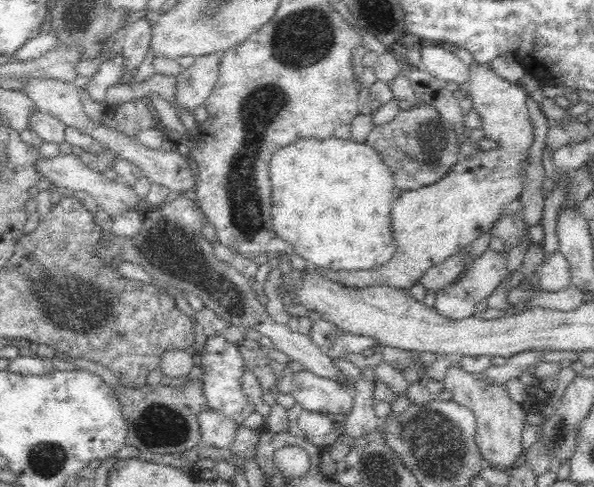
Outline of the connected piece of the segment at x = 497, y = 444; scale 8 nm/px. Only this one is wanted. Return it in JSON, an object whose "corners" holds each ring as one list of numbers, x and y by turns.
{"corners":[[451,357,451,367,445,375,445,391,451,393,451,401,469,409,475,415,475,441,481,451,481,459,487,465,493,465,501,471,509,471,511,465,519,461,523,455,523,445,521,445,521,431,525,423,531,419,529,413,523,411,523,405,519,405,511,393,509,385,505,383,493,383,491,377,485,373,469,373,465,367,461,367,459,357]]}

